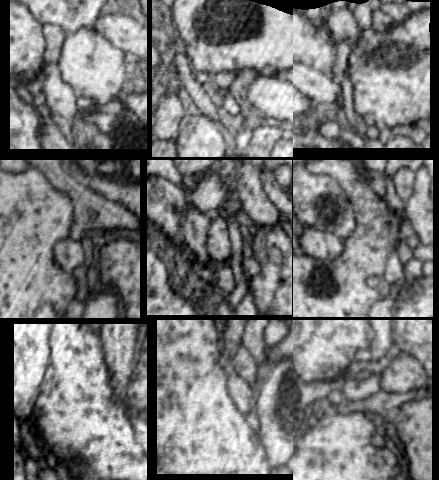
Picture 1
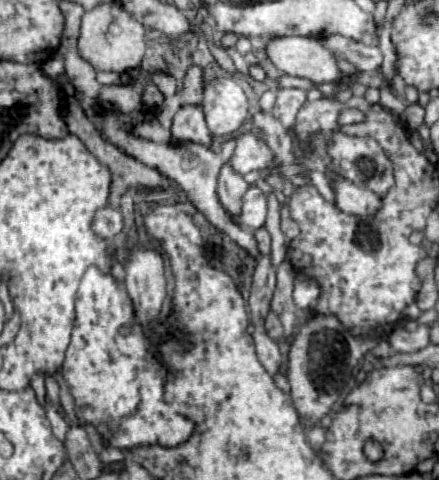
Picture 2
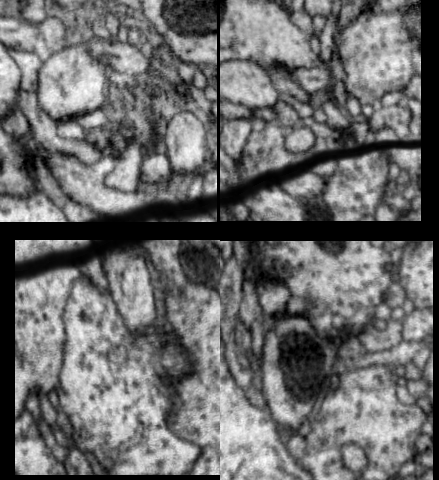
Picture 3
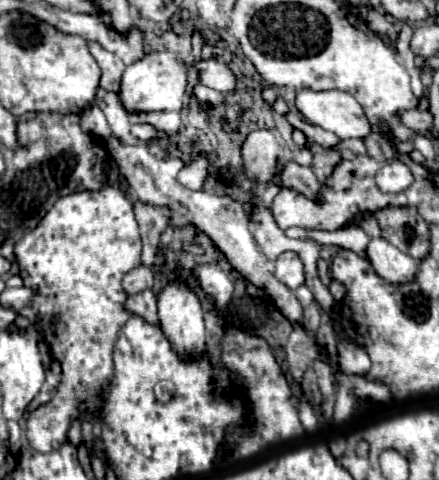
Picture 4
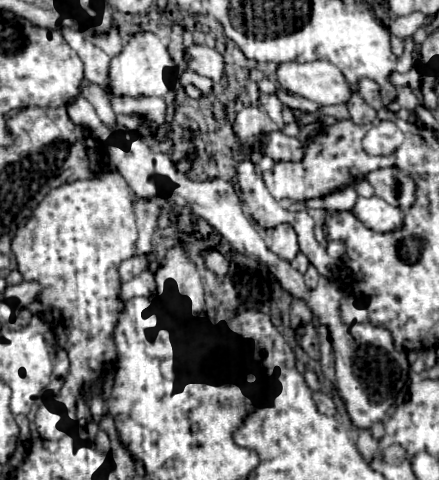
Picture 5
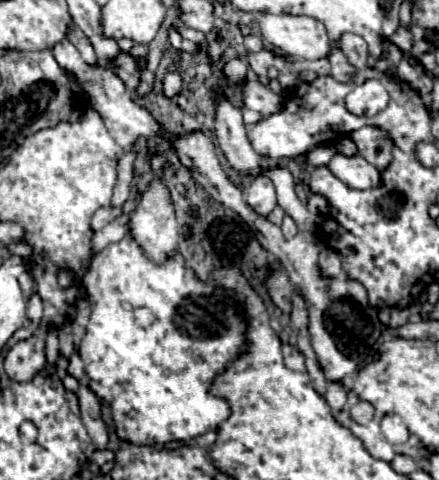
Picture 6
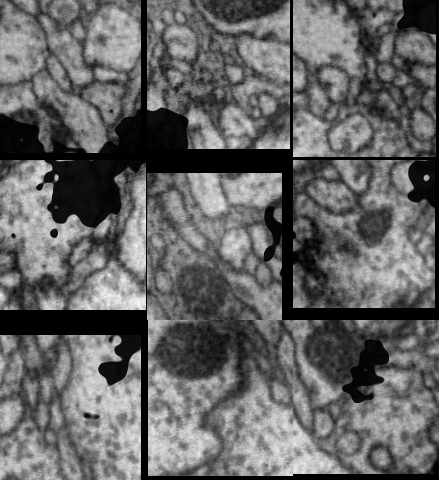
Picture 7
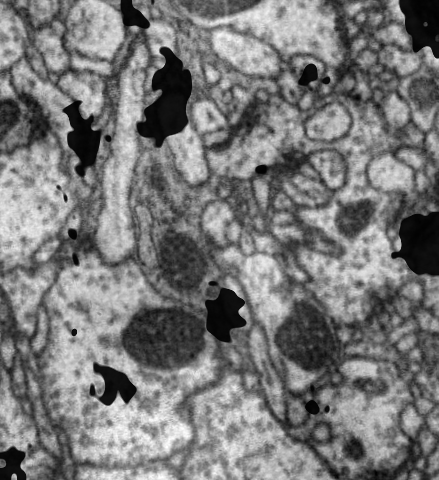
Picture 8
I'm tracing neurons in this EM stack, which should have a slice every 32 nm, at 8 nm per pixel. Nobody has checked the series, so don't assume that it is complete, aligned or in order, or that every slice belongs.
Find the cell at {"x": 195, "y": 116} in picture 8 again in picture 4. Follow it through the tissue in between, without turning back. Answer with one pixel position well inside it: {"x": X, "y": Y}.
{"x": 299, "y": 178}

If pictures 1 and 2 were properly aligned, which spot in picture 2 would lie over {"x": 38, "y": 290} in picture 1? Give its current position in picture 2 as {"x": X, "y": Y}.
{"x": 81, "y": 257}

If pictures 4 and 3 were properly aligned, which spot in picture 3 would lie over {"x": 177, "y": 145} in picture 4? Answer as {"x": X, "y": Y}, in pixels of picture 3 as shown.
{"x": 105, "y": 144}

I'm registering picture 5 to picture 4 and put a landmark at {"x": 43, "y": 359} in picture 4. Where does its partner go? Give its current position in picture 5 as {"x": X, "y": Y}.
{"x": 48, "y": 352}

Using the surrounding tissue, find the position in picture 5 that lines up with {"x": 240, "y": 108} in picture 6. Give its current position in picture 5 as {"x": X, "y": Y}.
{"x": 258, "y": 156}

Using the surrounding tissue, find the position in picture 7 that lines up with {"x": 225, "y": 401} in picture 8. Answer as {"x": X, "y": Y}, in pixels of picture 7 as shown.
{"x": 255, "y": 413}

